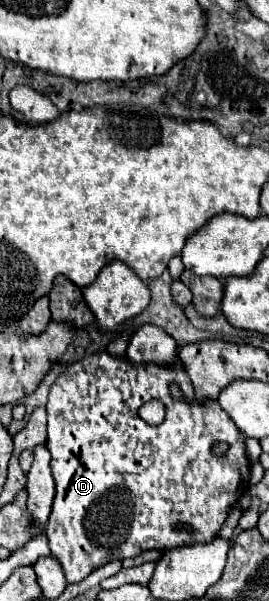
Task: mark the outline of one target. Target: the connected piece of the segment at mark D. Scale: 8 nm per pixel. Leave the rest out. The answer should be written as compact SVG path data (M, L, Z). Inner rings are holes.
M95 351L93 355L69 365L59 377L57 381L51 385L49 391L49 401L47 401L47 415L49 415L49 427L47 427L47 449L51 451L51 471L53 471L53 479L55 479L55 501L53 501L53 511L49 515L47 521L47 539L49 539L49 547L53 557L61 563L65 577L69 583L79 583L83 581L89 573L93 573L97 567L113 561L113 559L125 559L125 557L135 557L141 551L147 549L175 549L175 547L183 547L183 545L195 545L195 543L209 543L217 537L219 529L223 527L229 509L239 501L239 497L247 491L249 487L249 469L251 463L247 459L245 453L245 435L243 431L239 431L239 427L233 423L233 419L229 419L229 415L225 411L221 411L219 401L215 399L205 399L205 401L197 401L195 399L195 389L191 385L189 373L179 367L179 365L157 365L157 363L139 363L133 365L129 363L125 357L113 357L107 351ZM167 383L179 383L185 397L191 397L191 401L173 401L171 397L167 397L165 393L165 385ZM151 399L161 399L167 407L167 415L165 421L161 425L147 425L139 415L137 409L151 401ZM213 441L225 441L229 445L227 453L217 459L211 455L211 445ZM177 523L187 523L191 527L191 531L175 531Z

